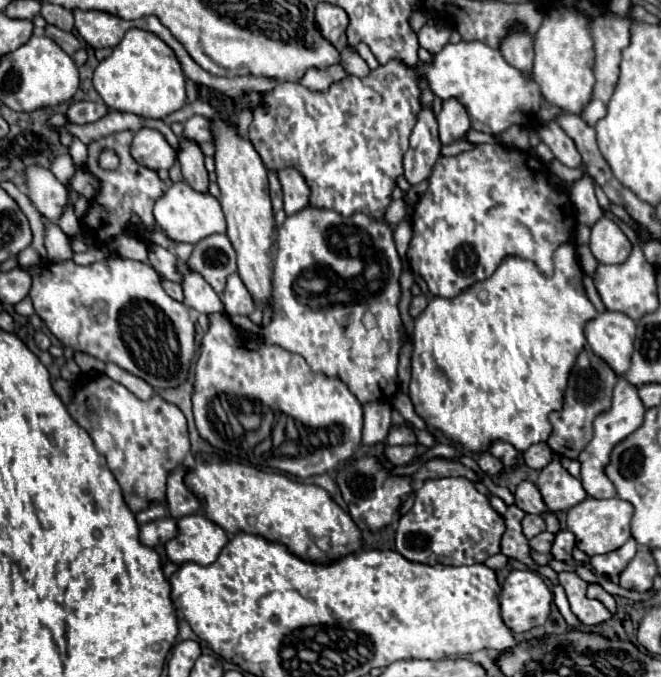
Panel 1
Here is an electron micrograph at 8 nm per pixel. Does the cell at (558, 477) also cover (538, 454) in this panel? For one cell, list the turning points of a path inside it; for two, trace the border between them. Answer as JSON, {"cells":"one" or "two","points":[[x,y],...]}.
{"cells":"two","points":[[539,471],[541,469],[544,469],[552,461],[553,453]]}

